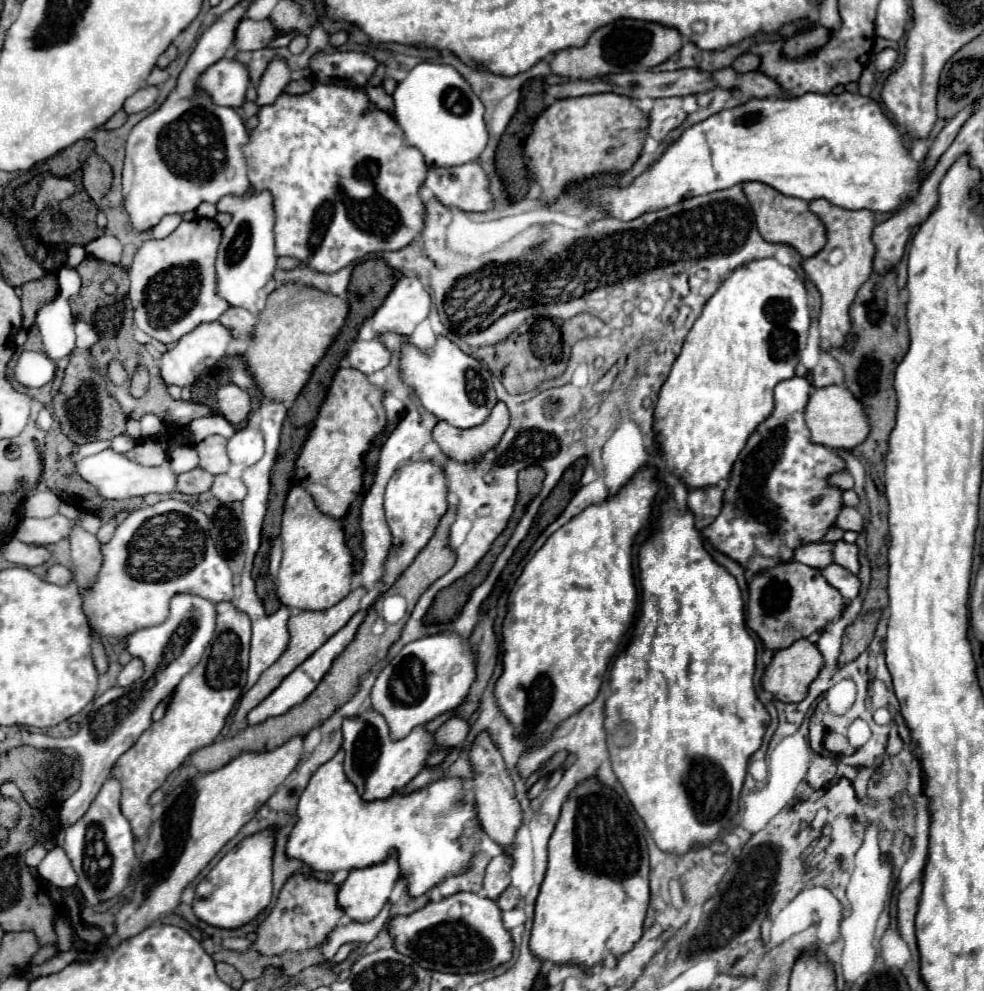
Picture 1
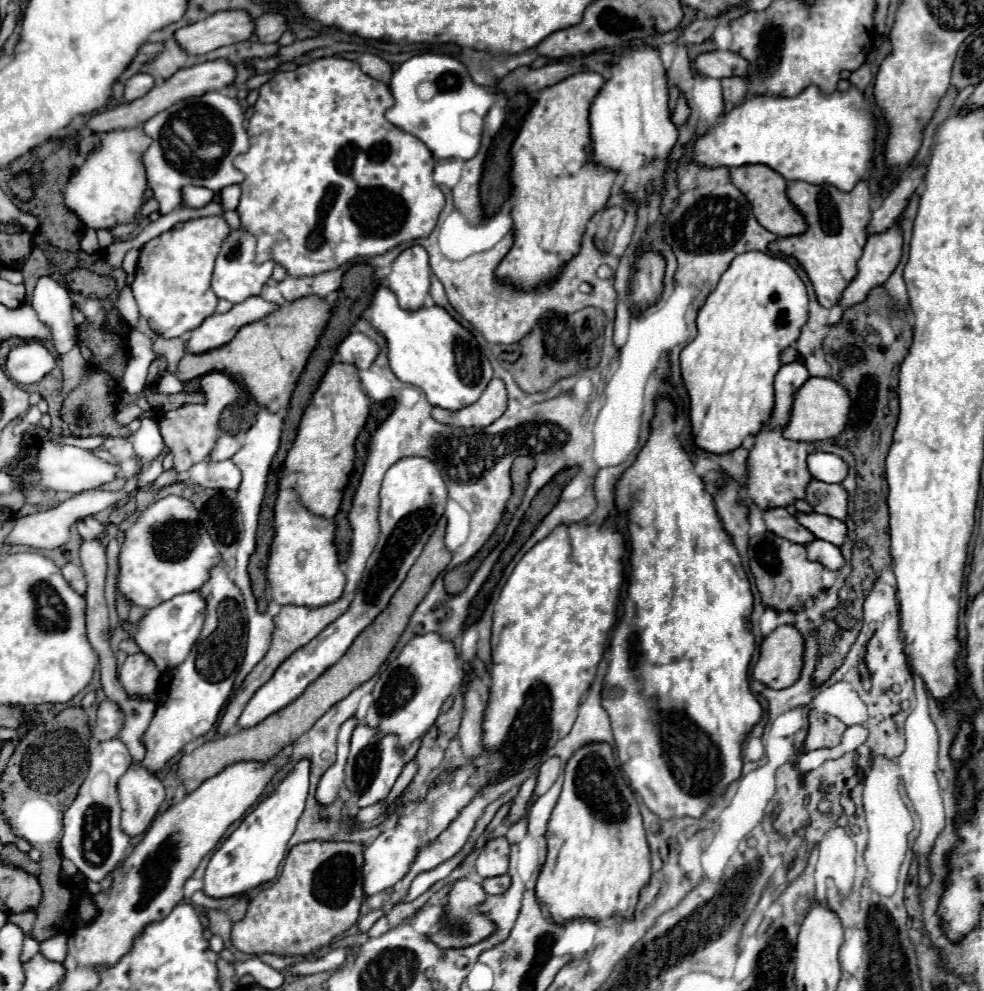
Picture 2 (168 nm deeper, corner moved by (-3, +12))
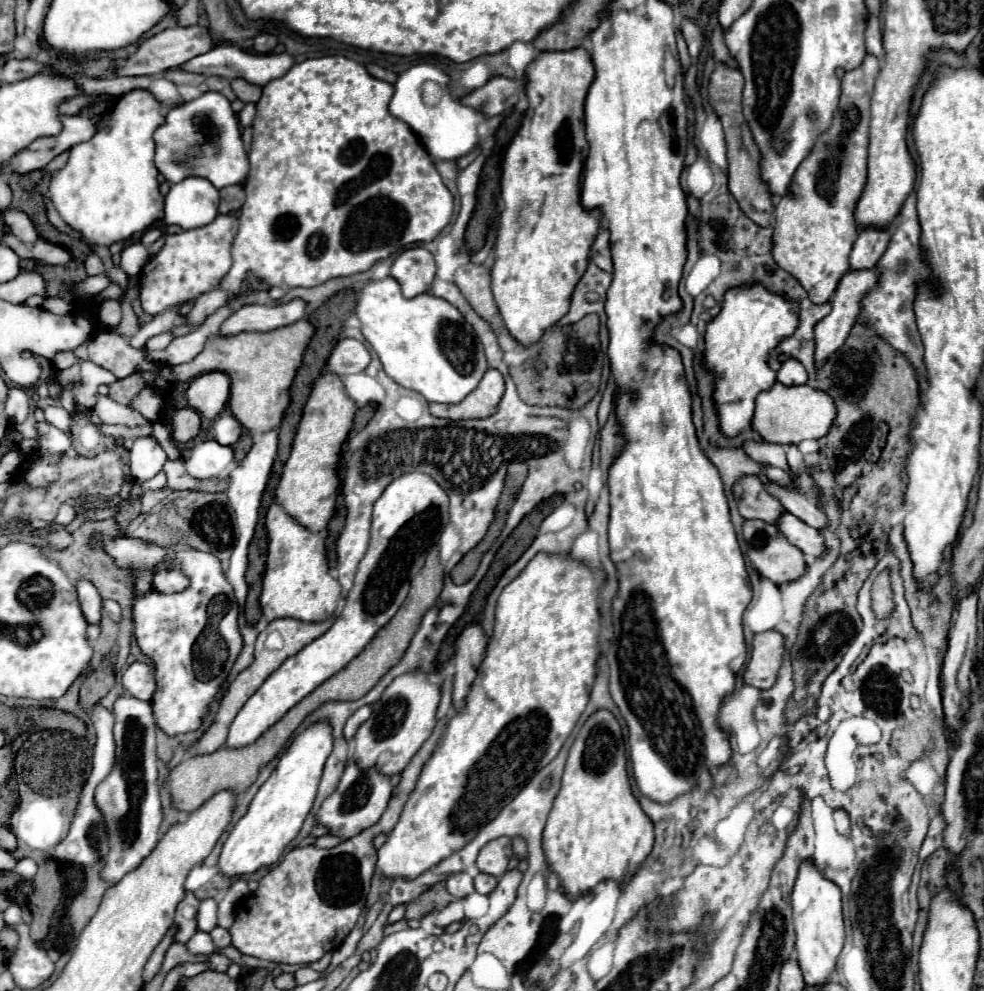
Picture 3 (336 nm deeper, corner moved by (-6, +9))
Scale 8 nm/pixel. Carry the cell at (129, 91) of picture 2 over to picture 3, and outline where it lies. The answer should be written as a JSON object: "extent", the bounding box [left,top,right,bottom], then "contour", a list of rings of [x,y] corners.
{"extent":[49,89,163,247],"contour":[[[133,89],[121,95],[115,109],[111,111],[107,121],[107,133],[103,133],[101,129],[87,143],[71,147],[67,165],[53,173],[49,183],[49,195],[53,205],[59,211],[61,219],[73,229],[81,231],[87,241],[111,247],[117,241],[127,241],[133,233],[145,231],[163,217],[163,199],[157,183],[159,173],[153,165],[155,155],[153,133],[161,123],[163,115],[159,113],[159,101],[147,89]]]}

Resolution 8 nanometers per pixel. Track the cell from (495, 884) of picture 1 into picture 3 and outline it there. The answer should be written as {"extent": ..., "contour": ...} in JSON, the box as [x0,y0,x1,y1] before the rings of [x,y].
{"extent":[475,837,513,877],"contour":[[[499,837],[499,839],[489,841],[481,849],[475,865],[479,867],[481,873],[489,873],[493,877],[501,877],[507,871],[507,863],[509,863],[511,855],[513,855],[511,839],[509,837]]]}

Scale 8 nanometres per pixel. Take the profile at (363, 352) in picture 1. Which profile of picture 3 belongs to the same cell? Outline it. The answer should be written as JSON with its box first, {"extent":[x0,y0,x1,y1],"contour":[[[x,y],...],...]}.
{"extent":[327,339,371,375],"contour":[[[341,339],[329,361],[327,361],[327,369],[337,373],[337,375],[349,375],[349,373],[361,373],[367,369],[371,361],[371,355],[369,355],[369,349],[357,341],[357,339]]]}

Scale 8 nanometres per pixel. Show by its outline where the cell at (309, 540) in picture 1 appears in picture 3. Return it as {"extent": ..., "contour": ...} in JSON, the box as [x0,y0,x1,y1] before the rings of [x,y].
{"extent":[261,501,341,623],"contour":[[[277,501],[267,511],[265,527],[269,535],[269,557],[261,593],[263,615],[269,621],[277,617],[293,617],[311,623],[333,617],[341,597],[341,585],[329,575],[325,535],[311,533],[309,529],[301,527],[291,515],[285,513],[281,503]]]}

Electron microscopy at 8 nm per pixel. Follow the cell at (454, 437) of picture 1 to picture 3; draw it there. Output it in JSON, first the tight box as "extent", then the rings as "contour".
{"extent":[429,369,505,419],"contour":[[[489,369],[485,373],[485,377],[481,379],[479,387],[469,393],[459,405],[443,405],[443,403],[431,403],[429,411],[435,417],[443,417],[443,419],[487,419],[493,415],[495,407],[499,405],[501,397],[505,393],[505,381],[503,375],[499,371]]]}

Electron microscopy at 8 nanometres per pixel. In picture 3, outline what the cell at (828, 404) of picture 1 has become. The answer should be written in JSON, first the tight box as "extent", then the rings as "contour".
{"extent":[751,383,837,445],"contour":[[[775,383],[769,391],[763,391],[757,397],[757,407],[753,415],[751,429],[761,435],[767,443],[789,443],[797,445],[805,439],[821,439],[829,433],[837,419],[837,407],[833,403],[833,397],[821,389],[813,389],[809,385],[797,385],[797,387],[785,387],[781,383]]]}

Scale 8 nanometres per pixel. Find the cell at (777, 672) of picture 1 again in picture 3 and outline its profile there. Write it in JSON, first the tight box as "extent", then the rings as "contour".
{"extent":[743,631,785,689],"contour":[[[765,631],[755,635],[751,661],[743,673],[743,681],[757,689],[775,685],[785,655],[785,637],[779,631]]]}

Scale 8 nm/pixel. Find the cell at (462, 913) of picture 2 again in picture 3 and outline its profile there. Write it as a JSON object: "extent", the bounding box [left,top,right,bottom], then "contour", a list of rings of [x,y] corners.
{"extent":[445,873,475,899],"contour":[[[453,873],[453,875],[449,875],[445,885],[447,885],[447,891],[455,899],[463,899],[463,897],[467,897],[467,895],[471,895],[475,891],[473,879],[467,873]]]}

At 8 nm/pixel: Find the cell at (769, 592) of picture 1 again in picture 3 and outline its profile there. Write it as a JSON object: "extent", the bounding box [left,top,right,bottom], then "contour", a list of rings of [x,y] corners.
{"extent":[743,519,807,585],"contour":[[[759,519],[745,521],[745,525],[743,525],[743,539],[747,541],[747,557],[751,559],[755,569],[763,577],[773,581],[775,585],[785,585],[785,583],[797,581],[801,575],[805,575],[805,571],[807,571],[805,555],[797,547],[793,547],[785,539],[785,535],[781,535],[781,531],[775,525],[769,525],[769,523],[759,521]]]}

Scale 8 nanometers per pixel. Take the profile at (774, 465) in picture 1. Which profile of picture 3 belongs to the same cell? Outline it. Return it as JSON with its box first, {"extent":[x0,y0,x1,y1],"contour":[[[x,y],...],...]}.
{"extent":[777,359,807,387],"contour":[[[787,359],[783,367],[777,371],[777,381],[791,387],[791,385],[803,385],[807,383],[807,371],[797,359]]]}

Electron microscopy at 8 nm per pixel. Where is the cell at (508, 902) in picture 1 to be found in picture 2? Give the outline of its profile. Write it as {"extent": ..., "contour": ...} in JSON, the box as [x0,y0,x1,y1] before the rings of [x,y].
{"extent":[482,874,510,894],"contour":[[[506,874],[482,880],[482,888],[486,894],[502,894],[508,890],[508,886],[510,886],[510,878]]]}

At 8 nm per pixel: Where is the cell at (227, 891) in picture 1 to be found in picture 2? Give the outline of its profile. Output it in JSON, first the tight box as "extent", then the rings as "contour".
{"extent":[204,758,310,898],"contour":[[[302,758],[292,772],[274,788],[274,792],[260,800],[256,808],[246,814],[242,824],[222,842],[222,846],[210,858],[210,864],[204,874],[204,892],[212,898],[236,896],[250,888],[256,888],[278,874],[278,866],[286,854],[286,844],[292,838],[298,818],[304,812],[308,798],[308,776],[310,760]]]}

